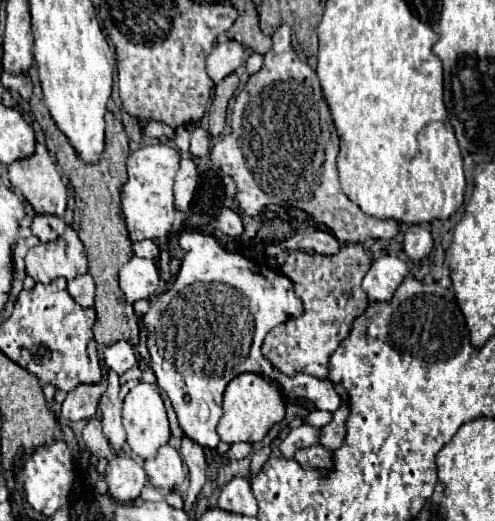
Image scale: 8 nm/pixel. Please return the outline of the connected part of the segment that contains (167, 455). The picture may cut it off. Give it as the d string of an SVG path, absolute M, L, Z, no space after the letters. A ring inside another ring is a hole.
M162 445L154 459L144 461L144 471L148 475L148 481L154 487L162 487L162 489L174 489L186 477L182 459L178 451L170 445Z

